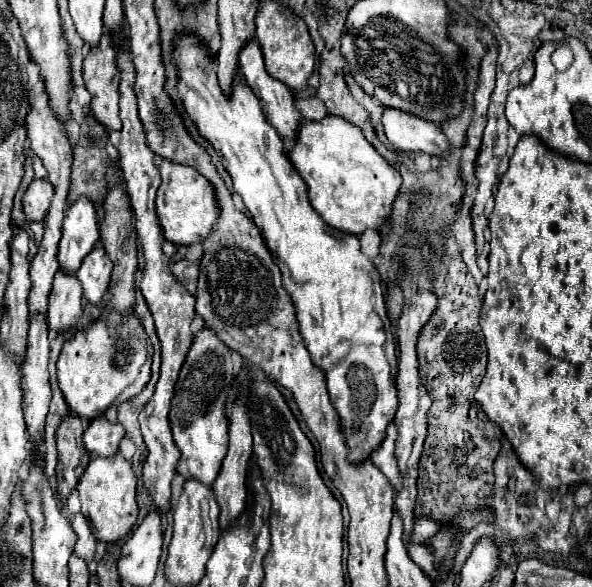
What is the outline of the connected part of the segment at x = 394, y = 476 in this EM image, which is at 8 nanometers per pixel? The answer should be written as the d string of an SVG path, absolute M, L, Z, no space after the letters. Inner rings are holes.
M389 424L387 428L387 436L383 440L383 444L371 454L371 462L389 478L389 482L393 484L393 488L401 488L401 472L397 468L397 460L393 456L393 448L395 448L395 430L393 424Z

